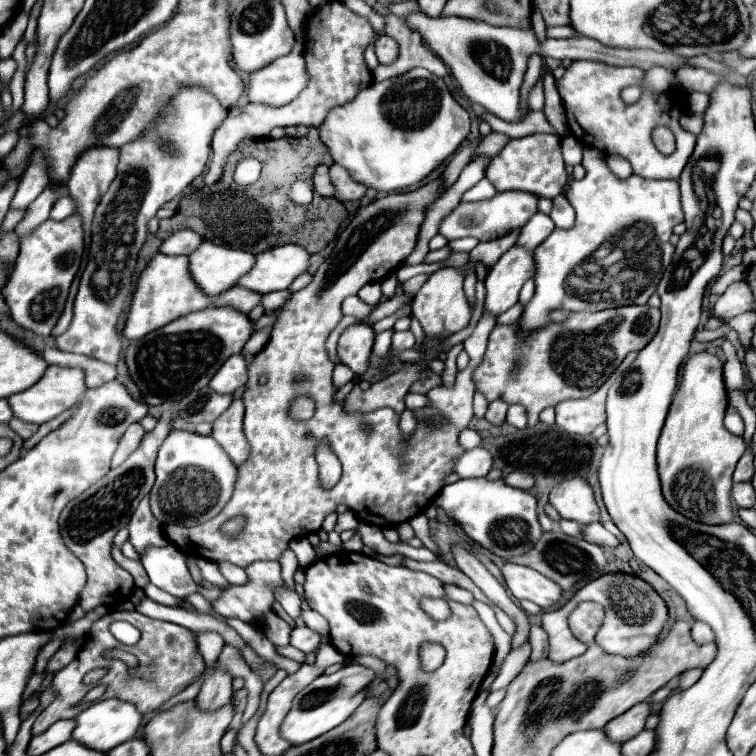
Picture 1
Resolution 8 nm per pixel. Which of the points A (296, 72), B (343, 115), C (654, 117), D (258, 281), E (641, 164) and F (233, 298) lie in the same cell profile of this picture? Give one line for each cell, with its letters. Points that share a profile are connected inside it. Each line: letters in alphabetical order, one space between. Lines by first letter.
A
B
C E
D
F

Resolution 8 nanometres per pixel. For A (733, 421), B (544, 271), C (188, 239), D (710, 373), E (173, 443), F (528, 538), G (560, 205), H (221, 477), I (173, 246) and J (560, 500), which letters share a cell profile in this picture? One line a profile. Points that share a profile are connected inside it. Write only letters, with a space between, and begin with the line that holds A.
A
B
C I
D
E H
F
G
J

